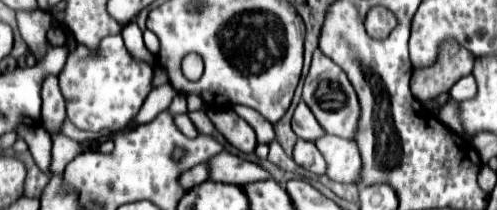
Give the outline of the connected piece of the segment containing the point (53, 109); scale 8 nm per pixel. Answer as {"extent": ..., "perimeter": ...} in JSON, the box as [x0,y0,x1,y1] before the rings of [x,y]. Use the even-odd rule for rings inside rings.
{"extent":[41,75,65,135],"perimeter":[[[55,75],[43,79],[41,99],[43,99],[41,127],[51,135],[51,129],[59,129],[59,125],[63,125],[65,121],[65,101],[59,91],[59,81]]]}

